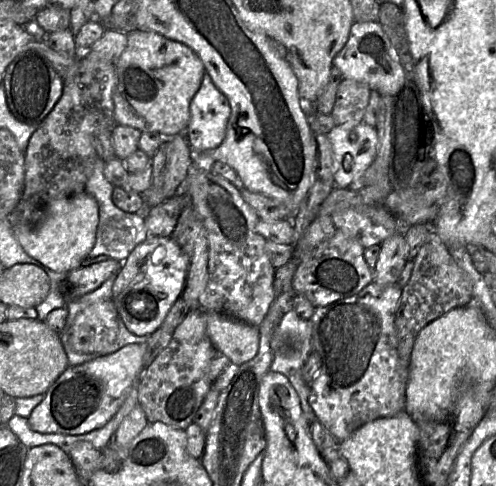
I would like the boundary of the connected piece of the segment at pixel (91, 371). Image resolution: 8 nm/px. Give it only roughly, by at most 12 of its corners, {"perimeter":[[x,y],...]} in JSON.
{"perimeter":[[148,344],[70,365],[27,418],[45,434],[105,426]]}

